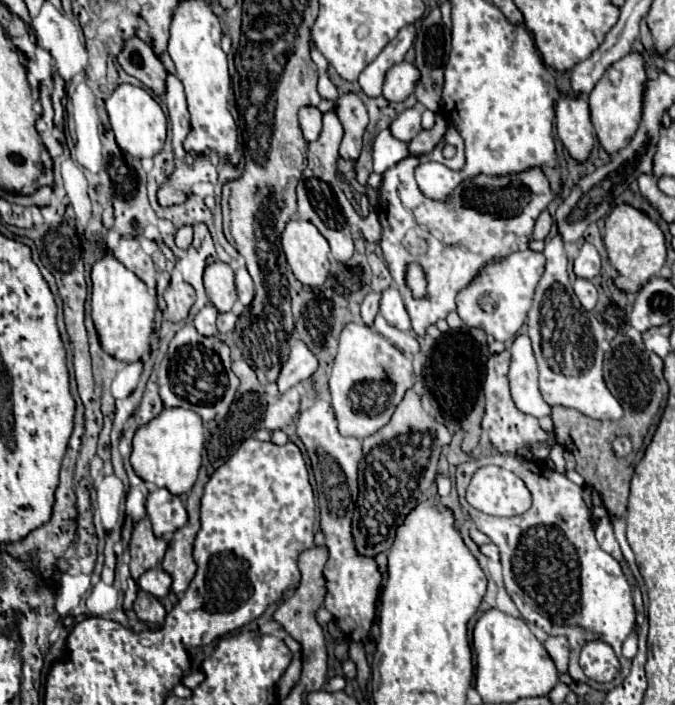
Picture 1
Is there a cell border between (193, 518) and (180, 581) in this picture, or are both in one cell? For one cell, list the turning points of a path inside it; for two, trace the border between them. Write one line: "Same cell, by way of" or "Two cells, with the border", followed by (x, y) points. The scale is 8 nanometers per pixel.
Same cell, by way of (180, 577)

